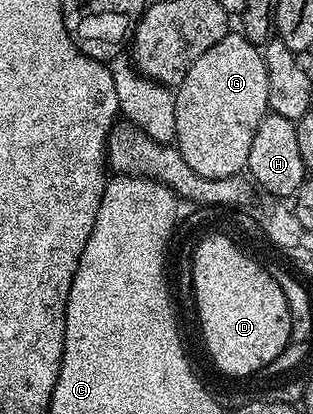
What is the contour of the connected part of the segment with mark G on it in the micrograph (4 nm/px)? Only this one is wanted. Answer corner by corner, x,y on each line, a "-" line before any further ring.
231,31
221,39
221,43
213,43
193,67
185,74
185,79
174,90
175,94
175,139
180,155
197,171
197,175
208,179
221,179
242,174
247,167
249,149
253,147
253,137
257,135
257,127
261,127
261,119
269,110
269,71
263,58
262,48
254,45
243,36
242,32

